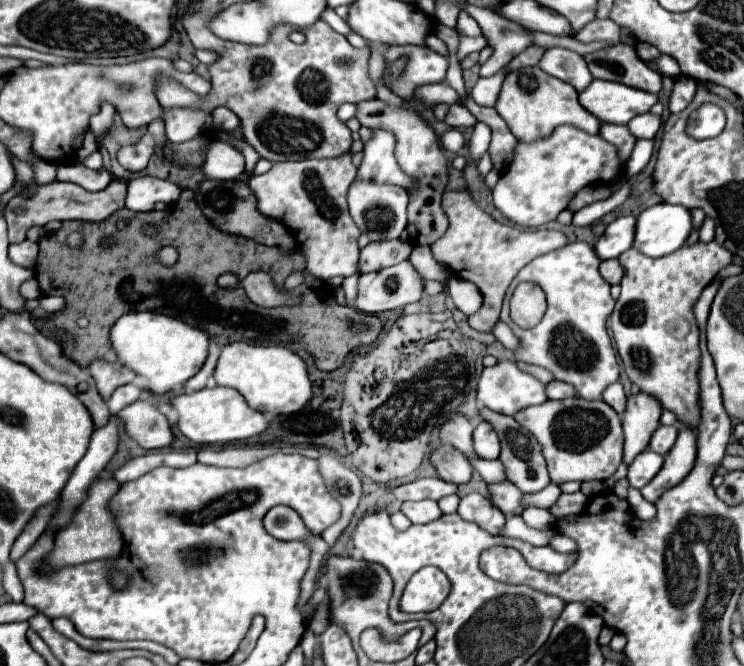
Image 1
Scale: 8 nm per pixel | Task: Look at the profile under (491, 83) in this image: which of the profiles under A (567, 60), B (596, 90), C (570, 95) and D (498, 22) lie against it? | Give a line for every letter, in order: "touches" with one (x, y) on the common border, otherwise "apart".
A: apart
B: apart
C: touches (500, 89)
D: touches (494, 74)

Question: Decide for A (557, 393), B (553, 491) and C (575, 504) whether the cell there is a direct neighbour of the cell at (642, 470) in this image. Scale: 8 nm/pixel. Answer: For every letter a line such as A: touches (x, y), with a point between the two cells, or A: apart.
A: apart
B: apart
C: apart

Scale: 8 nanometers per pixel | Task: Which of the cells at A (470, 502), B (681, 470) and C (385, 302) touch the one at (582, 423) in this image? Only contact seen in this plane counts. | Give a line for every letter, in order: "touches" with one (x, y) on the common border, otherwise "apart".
A: apart
B: apart
C: apart

